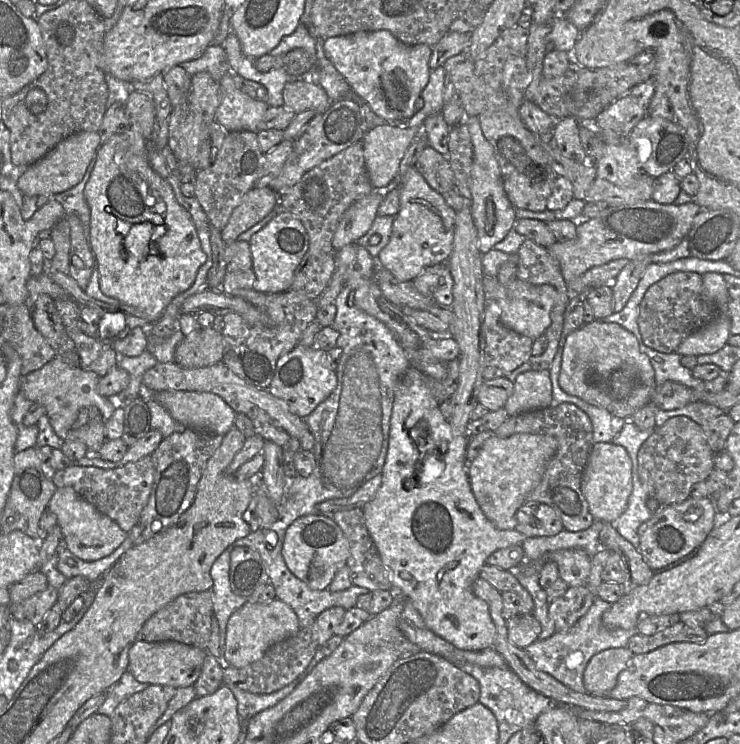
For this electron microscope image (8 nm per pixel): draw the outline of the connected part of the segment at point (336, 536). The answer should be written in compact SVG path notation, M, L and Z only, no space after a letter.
M309 514L296 519L286 530L282 555L294 576L314 590L327 589L336 573L347 564L348 541L331 515Z

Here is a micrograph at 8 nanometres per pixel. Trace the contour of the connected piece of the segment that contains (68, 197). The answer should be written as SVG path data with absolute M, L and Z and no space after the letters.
M96 158L90 161L83 179L74 187L64 192L52 196L52 199L58 201L65 210L65 215L76 215L80 218L84 234L89 242L89 226L90 226L90 208L84 196L85 186L90 178L92 170L95 166Z

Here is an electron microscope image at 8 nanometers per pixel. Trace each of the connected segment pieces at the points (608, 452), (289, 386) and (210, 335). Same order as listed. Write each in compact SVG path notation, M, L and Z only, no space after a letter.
M612 442L594 443L581 480L581 491L594 519L610 524L616 521L627 508L632 488L632 461L627 450Z
M296 345L276 362L275 373L268 387L270 393L286 402L290 411L306 418L337 386L336 372L331 368L326 351Z
M218 327L200 328L176 346L174 362L185 368L202 368L222 361L224 338Z

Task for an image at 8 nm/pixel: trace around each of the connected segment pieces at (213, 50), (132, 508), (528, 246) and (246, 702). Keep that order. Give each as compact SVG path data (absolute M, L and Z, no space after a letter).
M222 44L209 45L201 57L182 62L180 66L190 76L199 72L207 72L217 82L230 72L227 55Z
M147 455L114 469L102 469L95 466L69 466L56 471L52 481L57 488L72 487L83 499L114 520L123 531L128 533L137 523L148 502L154 474L155 468L151 455Z
M526 239L520 246L517 252L517 257L518 257L517 277L520 280L530 283L532 285L549 284L557 290L558 296L556 299L556 303L551 311L551 324L544 334L548 341L546 350L538 356L531 356L528 361L523 363L513 372L509 373L506 377L512 382L514 382L516 377L523 372L543 370L549 371L552 361L559 347L559 341L563 330L564 312L569 301L569 290L562 275L560 265L556 258L552 256L552 254L549 252L547 248L536 244L532 240Z
M319 647L307 668L293 682L270 694L254 694L233 685L228 686L237 700L237 712L240 719L245 722L255 714L276 705L289 695L324 658L325 655Z

